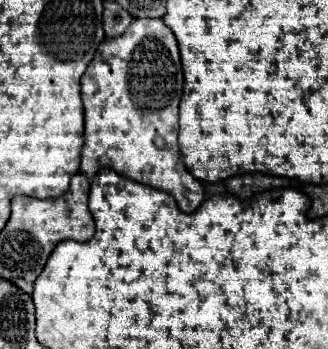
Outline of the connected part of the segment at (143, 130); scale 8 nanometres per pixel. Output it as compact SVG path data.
M136 18L128 30L118 36L118 38L106 38L96 54L94 54L94 60L88 64L84 76L82 76L82 102L84 102L84 122L86 122L86 130L84 130L84 146L82 146L82 164L80 164L80 174L86 174L88 178L98 174L100 172L100 166L102 168L110 168L114 170L116 174L122 174L134 182L140 182L140 184L148 184L152 188L158 188L158 190L164 190L168 194L174 196L178 208L186 214L192 214L202 202L204 202L204 188L202 184L184 168L184 164L180 164L180 152L178 152L178 102L180 102L180 96L182 96L182 64L180 64L180 54L178 54L178 42L172 34L172 30L162 22L162 20L146 20L146 18Z

